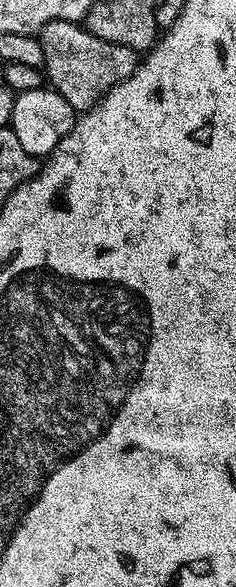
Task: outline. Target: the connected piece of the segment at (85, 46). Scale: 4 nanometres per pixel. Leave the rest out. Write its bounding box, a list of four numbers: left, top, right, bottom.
[37,20,139,113]

